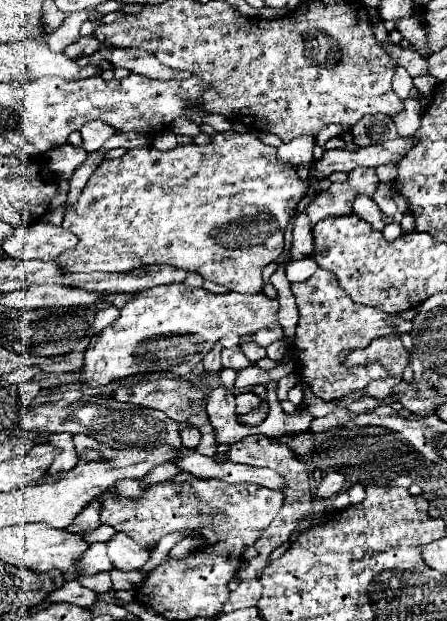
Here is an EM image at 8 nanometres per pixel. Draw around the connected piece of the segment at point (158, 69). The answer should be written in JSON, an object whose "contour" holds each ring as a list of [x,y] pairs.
{"contour":[[[101,47],[97,51],[97,61],[111,61],[113,67],[123,67],[129,69],[131,73],[139,75],[149,75],[151,79],[187,79],[191,73],[185,71],[175,71],[163,63],[149,51],[139,51],[139,49],[105,49]]]}

